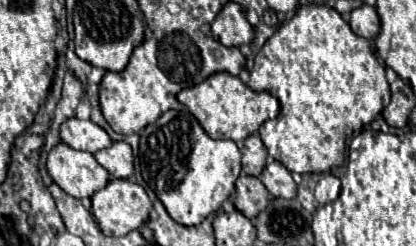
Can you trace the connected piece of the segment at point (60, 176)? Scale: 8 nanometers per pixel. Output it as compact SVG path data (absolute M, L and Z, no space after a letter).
M64 142L50 150L46 168L52 180L74 198L92 196L110 180L110 174L98 166L96 158L90 152L74 150Z

